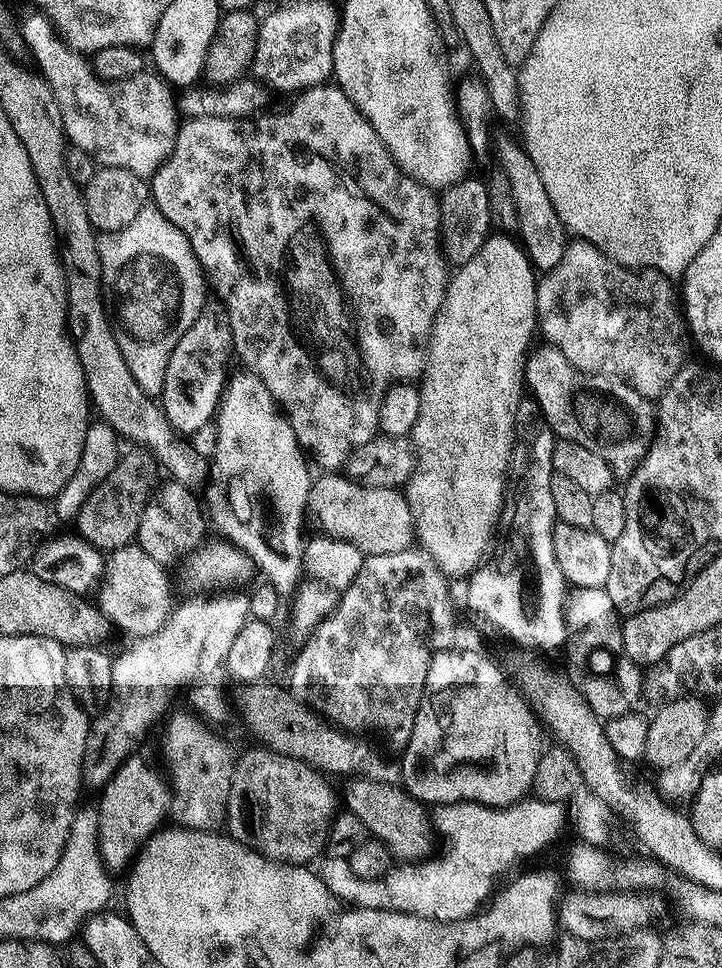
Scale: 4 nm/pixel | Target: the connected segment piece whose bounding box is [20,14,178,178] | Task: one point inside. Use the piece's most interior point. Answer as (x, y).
(131, 124)

